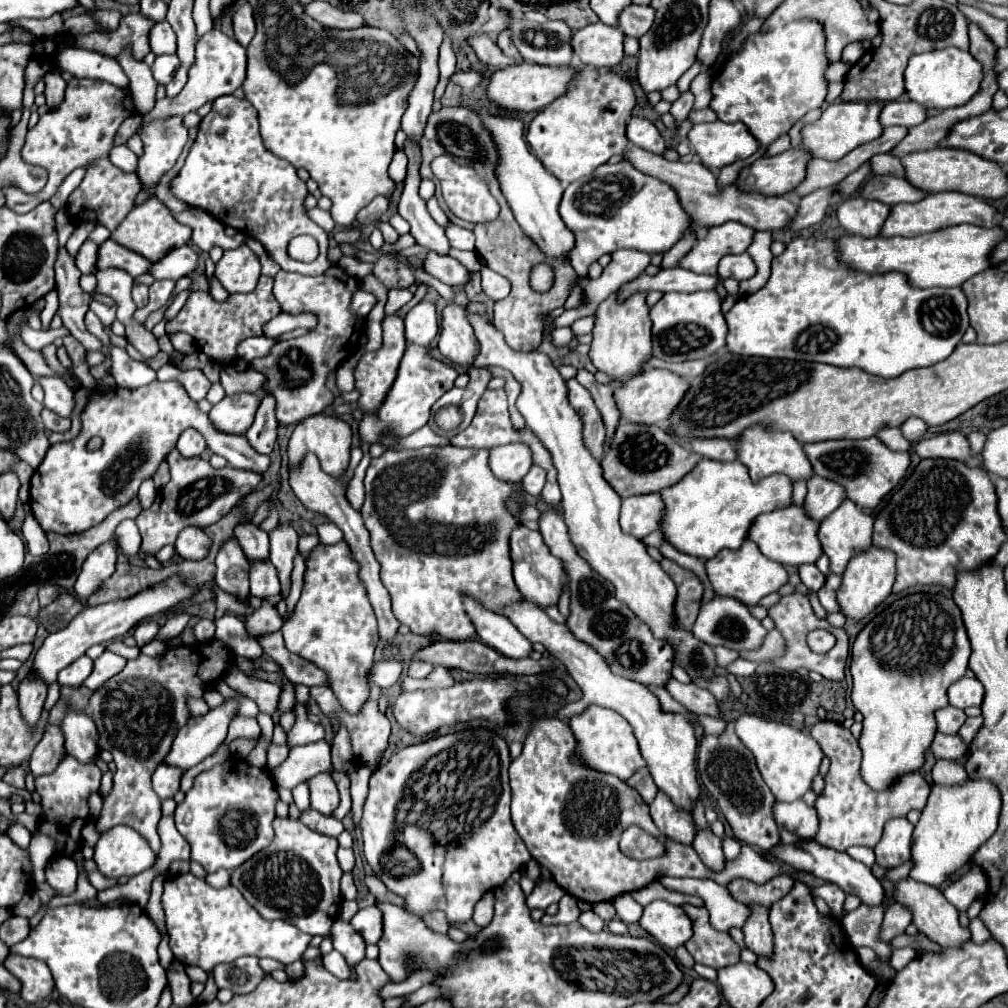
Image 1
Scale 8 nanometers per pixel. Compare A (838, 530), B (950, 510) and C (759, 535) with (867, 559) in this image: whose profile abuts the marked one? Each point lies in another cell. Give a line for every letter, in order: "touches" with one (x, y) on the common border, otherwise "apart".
A: touches (853, 557)
B: touches (895, 560)
C: apart

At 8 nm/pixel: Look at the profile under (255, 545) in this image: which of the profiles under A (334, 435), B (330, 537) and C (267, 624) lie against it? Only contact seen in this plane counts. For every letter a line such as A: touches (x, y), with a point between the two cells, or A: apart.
A: apart
B: apart
C: apart

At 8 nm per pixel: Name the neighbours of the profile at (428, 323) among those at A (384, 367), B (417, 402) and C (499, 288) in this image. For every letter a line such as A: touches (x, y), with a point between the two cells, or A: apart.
A: touches (404, 330)
B: touches (417, 345)
C: apart

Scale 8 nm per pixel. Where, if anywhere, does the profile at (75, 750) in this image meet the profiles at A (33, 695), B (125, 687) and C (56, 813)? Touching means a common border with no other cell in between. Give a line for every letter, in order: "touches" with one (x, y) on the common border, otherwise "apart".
A: apart
B: touches (96, 729)
C: touches (80, 761)

